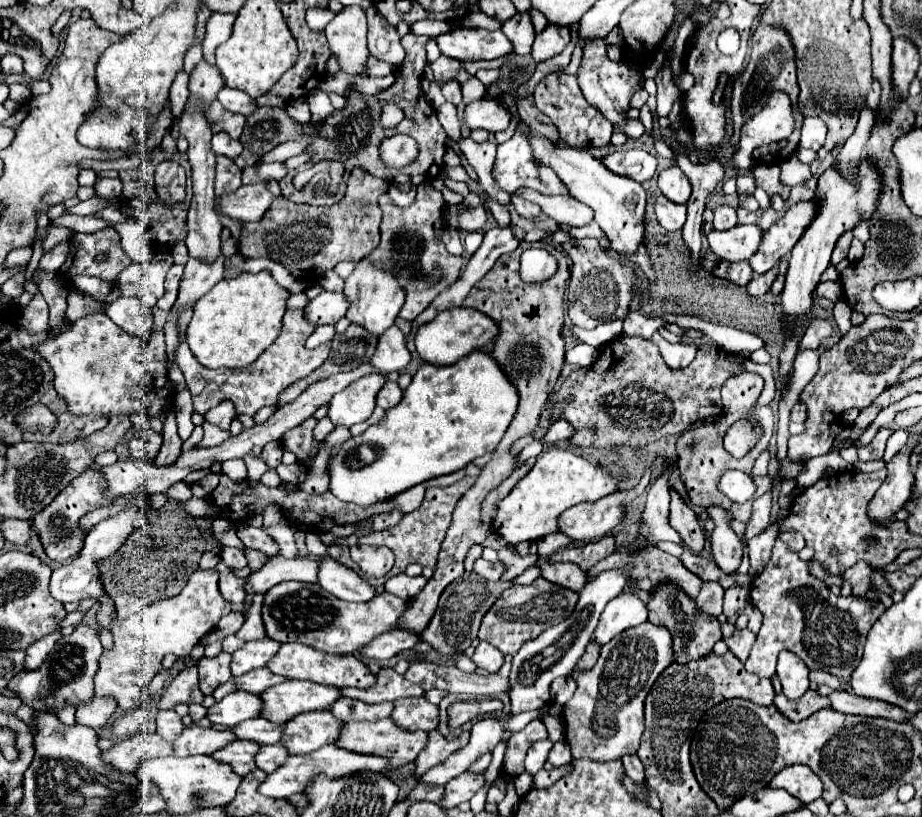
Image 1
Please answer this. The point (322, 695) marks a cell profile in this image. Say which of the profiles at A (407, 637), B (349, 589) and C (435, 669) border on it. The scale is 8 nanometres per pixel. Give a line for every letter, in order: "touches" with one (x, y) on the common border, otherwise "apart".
A: apart
B: apart
C: apart

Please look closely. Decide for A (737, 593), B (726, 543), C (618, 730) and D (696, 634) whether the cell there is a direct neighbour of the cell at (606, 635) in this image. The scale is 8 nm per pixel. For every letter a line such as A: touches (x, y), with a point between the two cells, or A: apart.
A: apart
B: apart
C: touches (625, 630)
D: touches (647, 611)

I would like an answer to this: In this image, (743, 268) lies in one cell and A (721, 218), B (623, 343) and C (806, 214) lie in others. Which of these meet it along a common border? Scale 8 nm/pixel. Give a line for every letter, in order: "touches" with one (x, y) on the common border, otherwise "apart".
A: apart
B: apart
C: touches (750, 266)

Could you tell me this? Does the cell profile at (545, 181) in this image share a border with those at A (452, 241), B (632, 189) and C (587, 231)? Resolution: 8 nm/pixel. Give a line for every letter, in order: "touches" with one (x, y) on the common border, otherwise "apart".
A: apart
B: touches (547, 165)
C: apart

